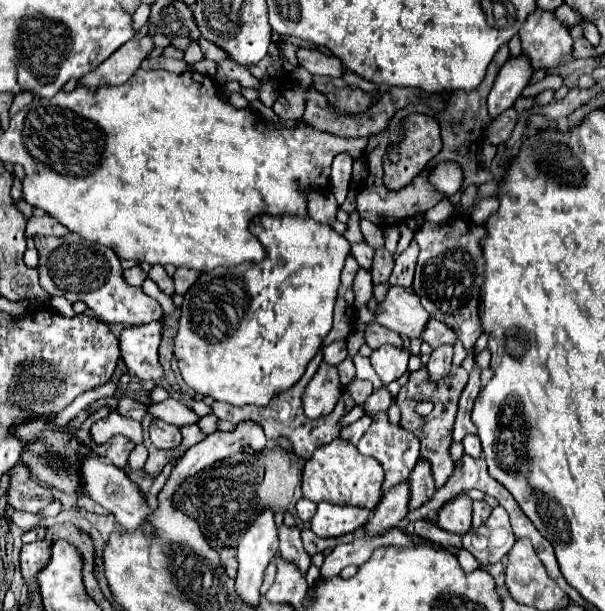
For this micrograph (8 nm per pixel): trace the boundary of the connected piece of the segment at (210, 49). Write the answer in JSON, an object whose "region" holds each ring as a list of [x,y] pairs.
{"region":[[[202,39],[202,51],[204,51],[204,57],[206,59],[212,59],[212,61],[226,61],[228,55],[224,55],[224,51],[218,51],[216,43],[208,43],[208,39]]]}

